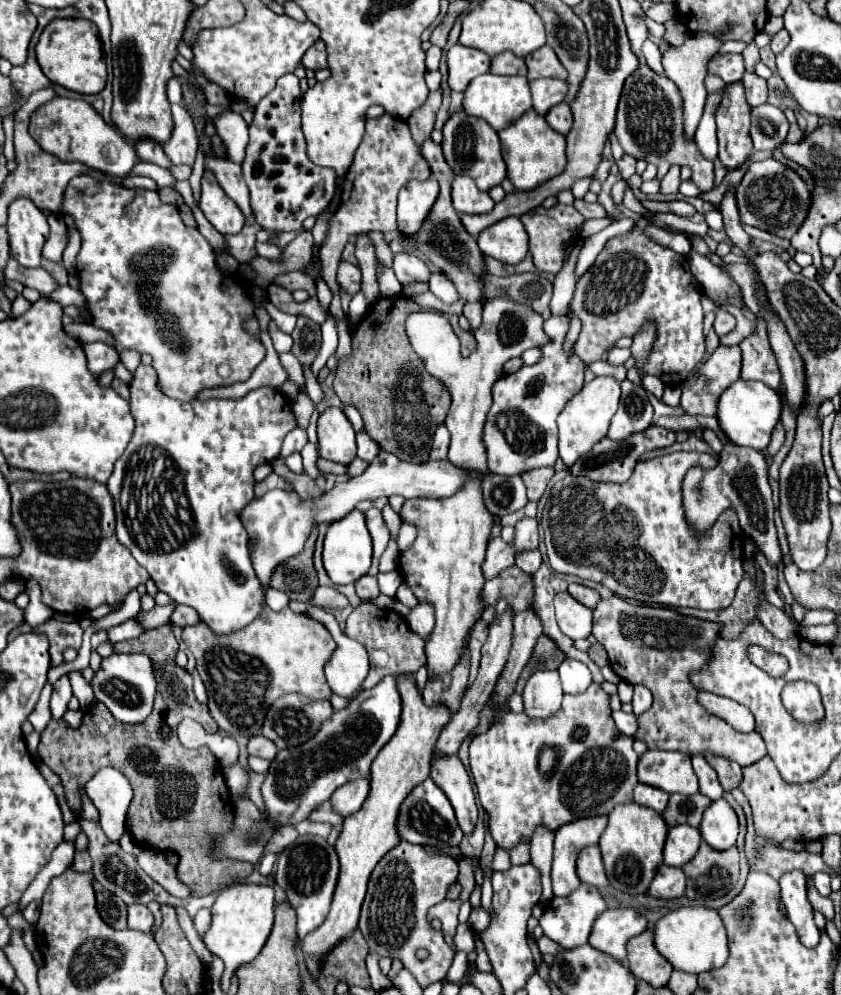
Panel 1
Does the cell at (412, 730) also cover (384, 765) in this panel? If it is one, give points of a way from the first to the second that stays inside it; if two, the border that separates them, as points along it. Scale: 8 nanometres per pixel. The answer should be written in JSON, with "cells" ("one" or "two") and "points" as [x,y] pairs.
{"cells":"one","points":[[397,748]]}

